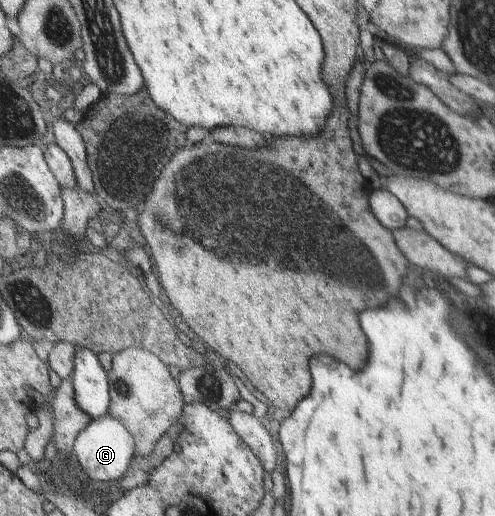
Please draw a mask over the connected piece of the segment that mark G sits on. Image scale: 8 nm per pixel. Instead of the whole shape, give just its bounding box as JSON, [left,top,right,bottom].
[74,414,136,482]

